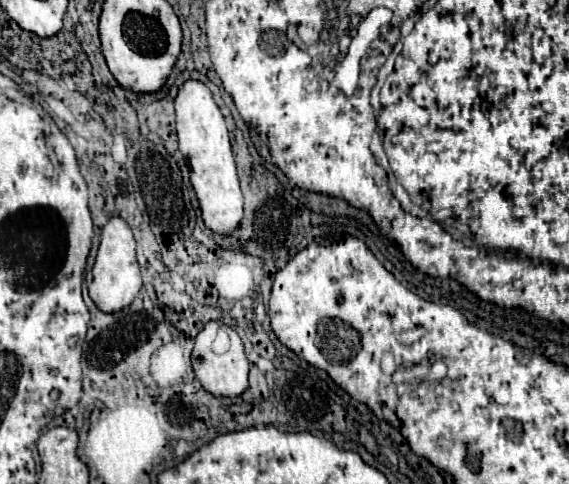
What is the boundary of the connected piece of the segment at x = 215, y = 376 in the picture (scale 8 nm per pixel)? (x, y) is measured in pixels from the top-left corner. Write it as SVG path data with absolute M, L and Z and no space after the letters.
M208 322L204 330L196 336L196 346L192 352L192 368L200 384L214 396L236 398L248 388L248 358L240 336L222 322Z

